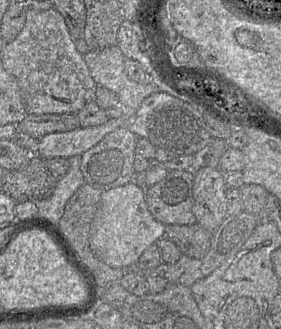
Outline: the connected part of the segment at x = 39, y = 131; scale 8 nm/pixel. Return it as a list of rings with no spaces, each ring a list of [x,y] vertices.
[[[27,114],[17,127],[18,132],[40,140],[50,133],[72,131],[80,124],[76,114]]]

